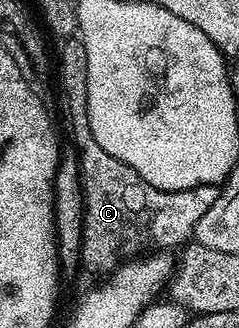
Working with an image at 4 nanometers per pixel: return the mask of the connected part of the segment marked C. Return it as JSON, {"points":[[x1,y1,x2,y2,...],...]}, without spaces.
{"points":[[78,37,68,38,62,43,63,51,59,54,59,82,63,85,63,98,67,101,67,114,71,117,71,138,73,149,79,160,79,178,83,182,83,253,81,255,81,266,84,271,92,270,98,276,106,276,112,270,116,270,124,262,130,262,138,259,140,256,146,256,152,252,171,252,176,248,182,247,184,244,192,241,197,224,201,224,201,216,205,216,205,212,209,212,209,208,213,208,213,203,217,201,220,192,219,186,198,186,197,188,189,188,188,190,162,190,161,188,153,188,153,184,149,184,145,180,141,180,141,176,137,176,137,172,133,172,133,168,129,168,129,164,121,164,121,160,117,160,117,156,109,156,109,152,105,152,105,148,101,148,101,144,97,144,97,140,93,140,93,132,87,123,87,61,85,60,85,44]]}

